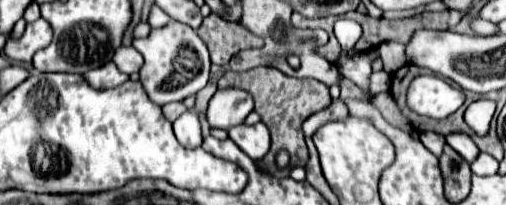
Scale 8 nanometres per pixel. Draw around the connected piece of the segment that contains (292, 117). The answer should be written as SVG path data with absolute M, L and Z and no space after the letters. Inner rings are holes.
M256 67L248 73L234 73L234 71L226 71L224 77L218 81L220 89L228 89L228 87L236 87L236 89L244 89L254 97L256 103L256 113L262 117L262 123L268 127L270 135L272 135L272 147L268 151L268 155L260 161L262 167L266 167L272 175L276 177L286 177L290 169L294 167L304 167L308 161L308 149L304 143L304 135L302 135L302 123L314 115L316 111L324 109L330 105L330 93L328 87L316 79L294 79L284 75L282 71L274 69L274 67ZM286 149L290 155L290 163L288 167L274 171L276 169L276 155Z

